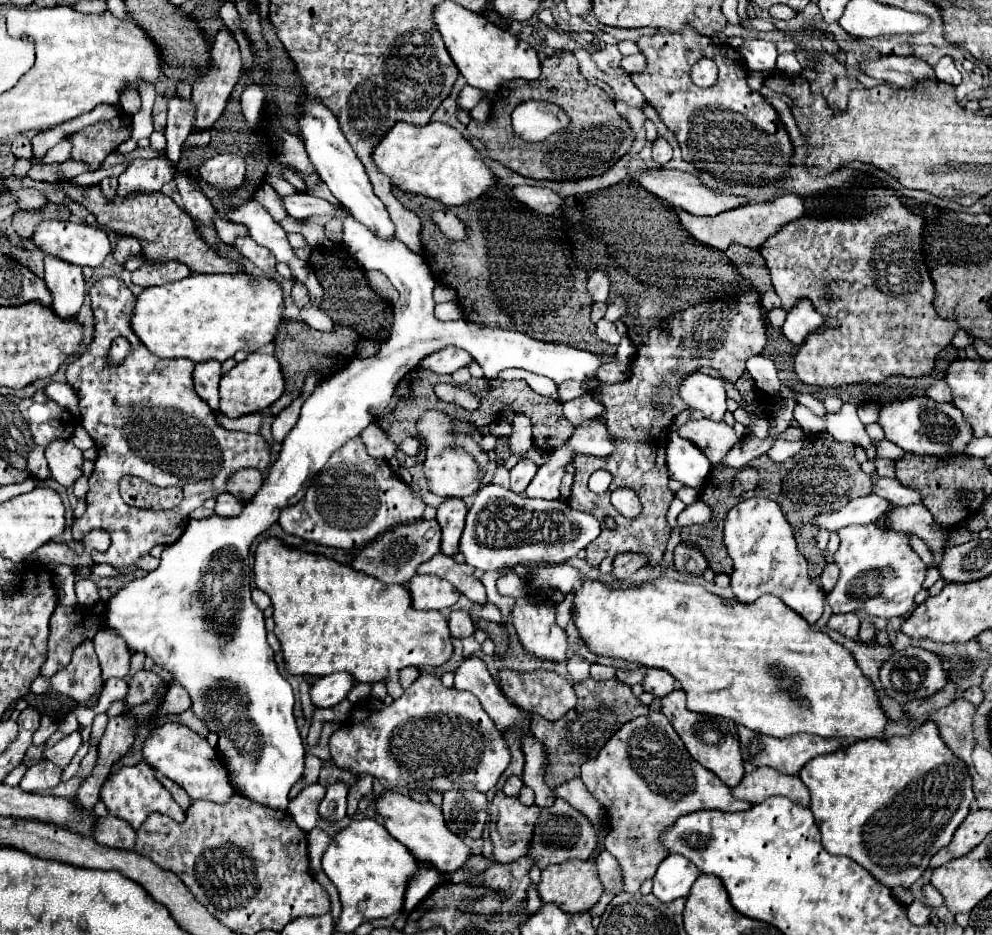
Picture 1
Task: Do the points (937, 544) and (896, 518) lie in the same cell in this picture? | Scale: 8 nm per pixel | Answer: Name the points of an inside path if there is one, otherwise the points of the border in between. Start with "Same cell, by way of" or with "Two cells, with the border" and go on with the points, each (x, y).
Same cell, by way of (920, 528)

